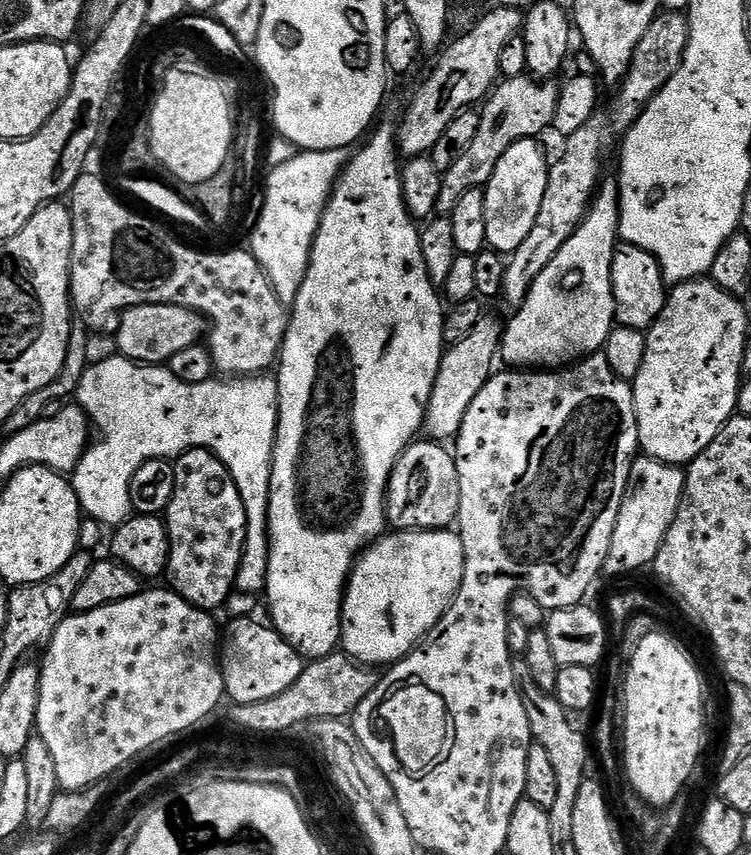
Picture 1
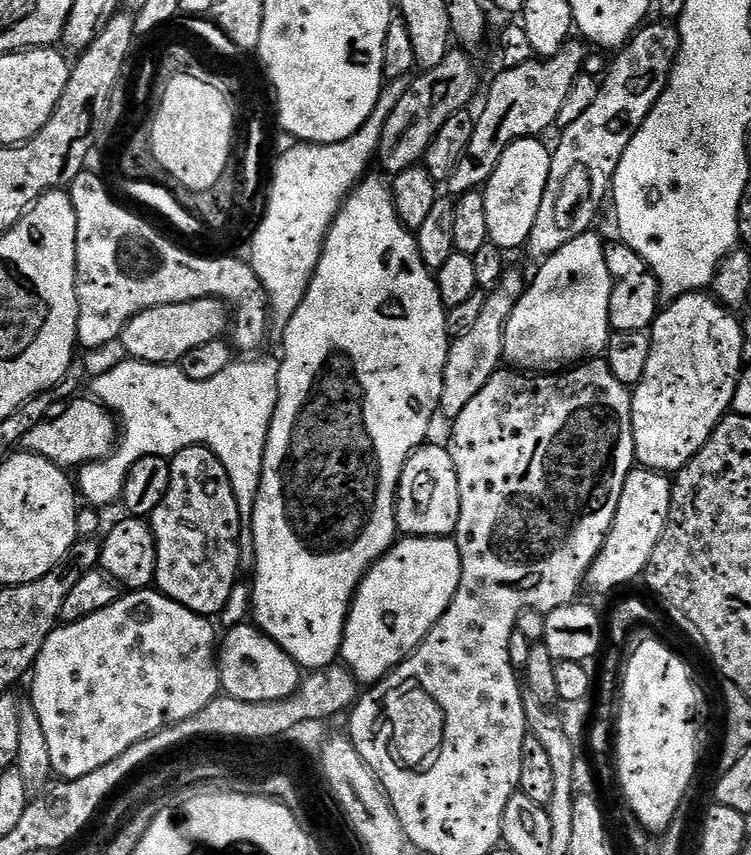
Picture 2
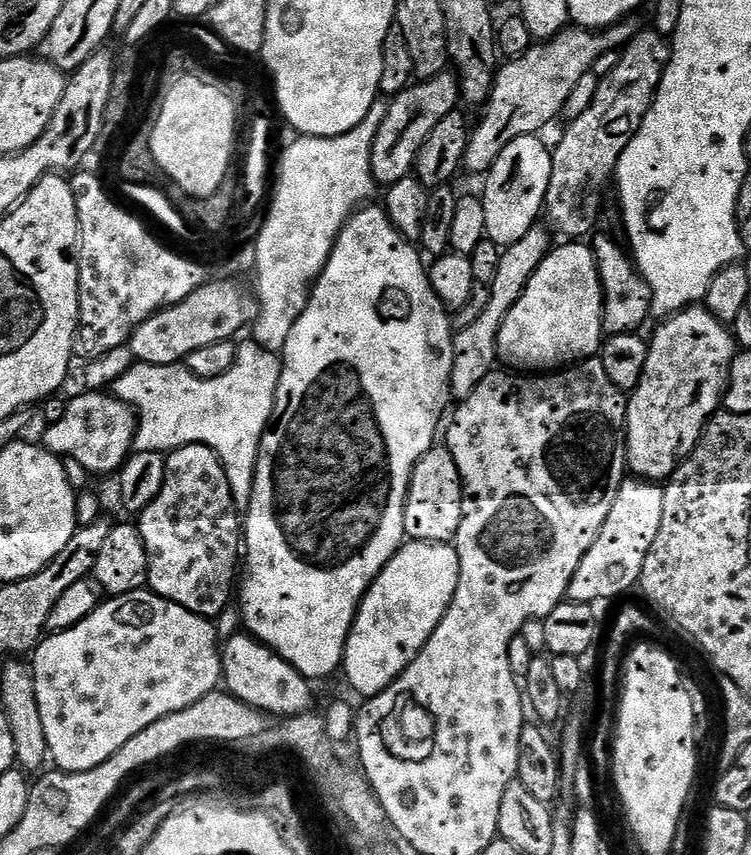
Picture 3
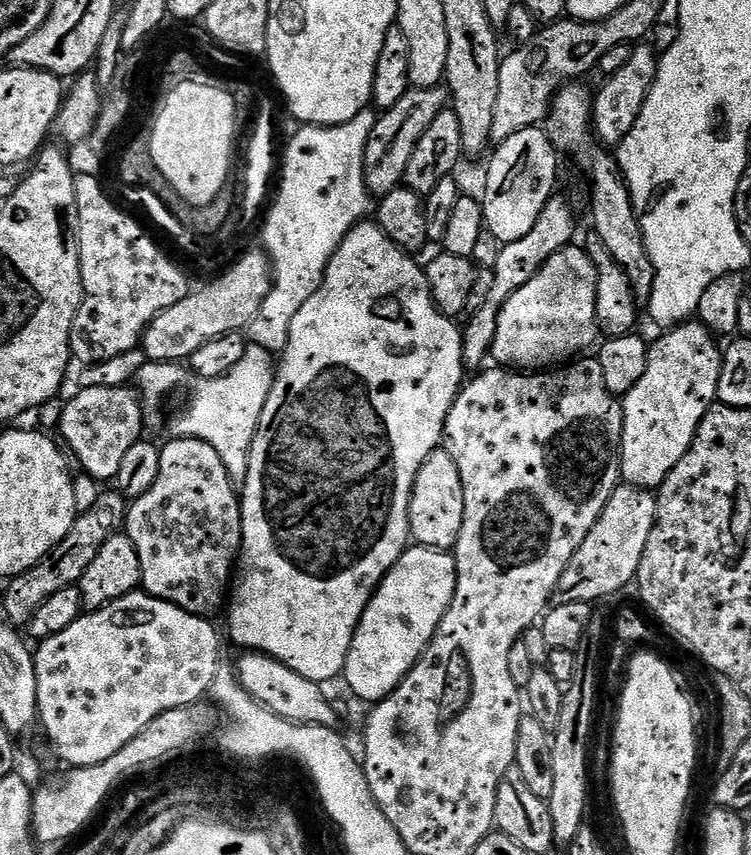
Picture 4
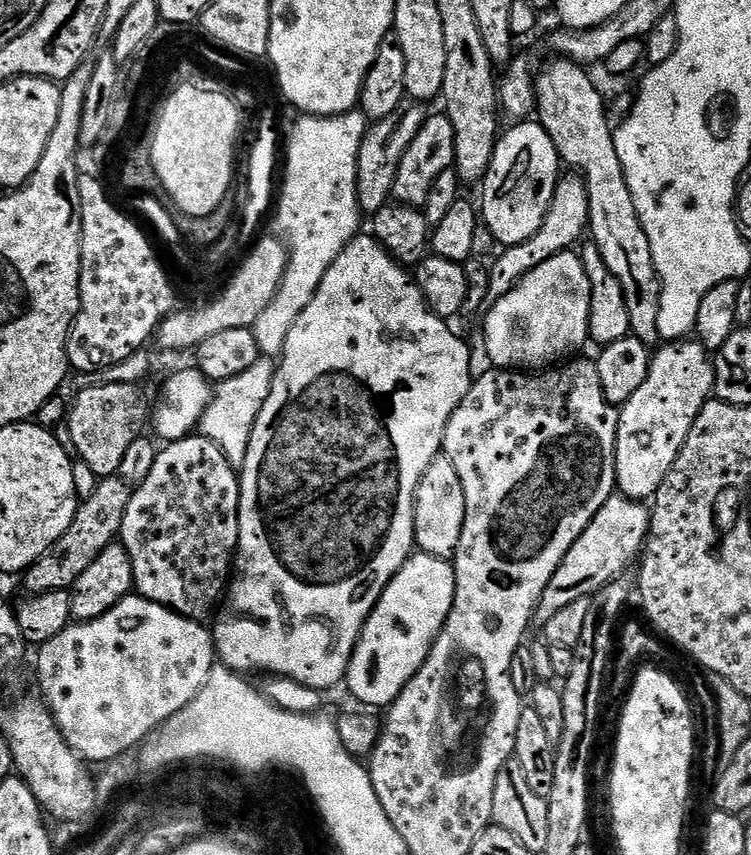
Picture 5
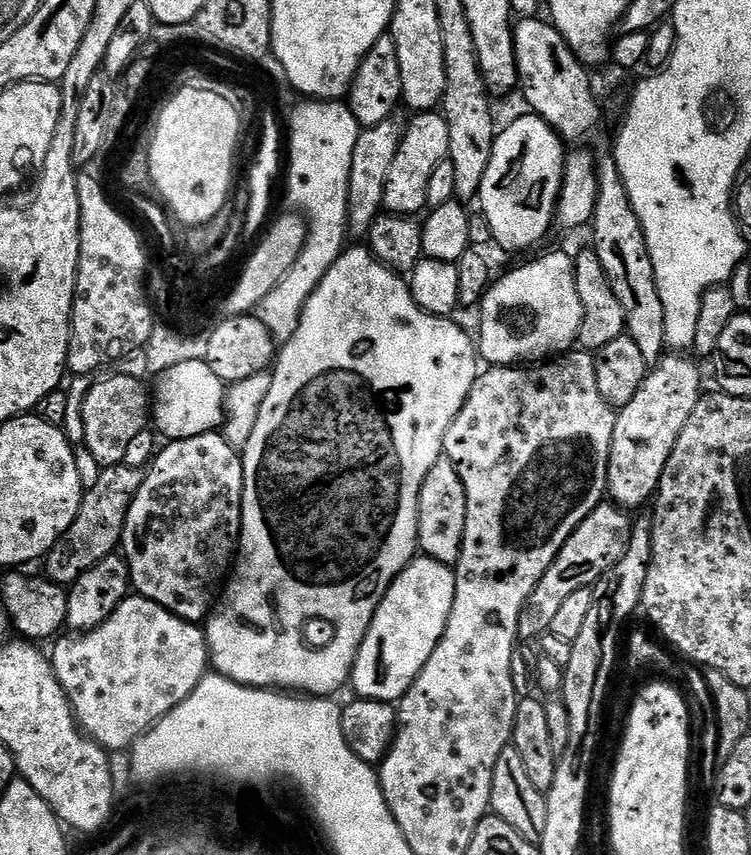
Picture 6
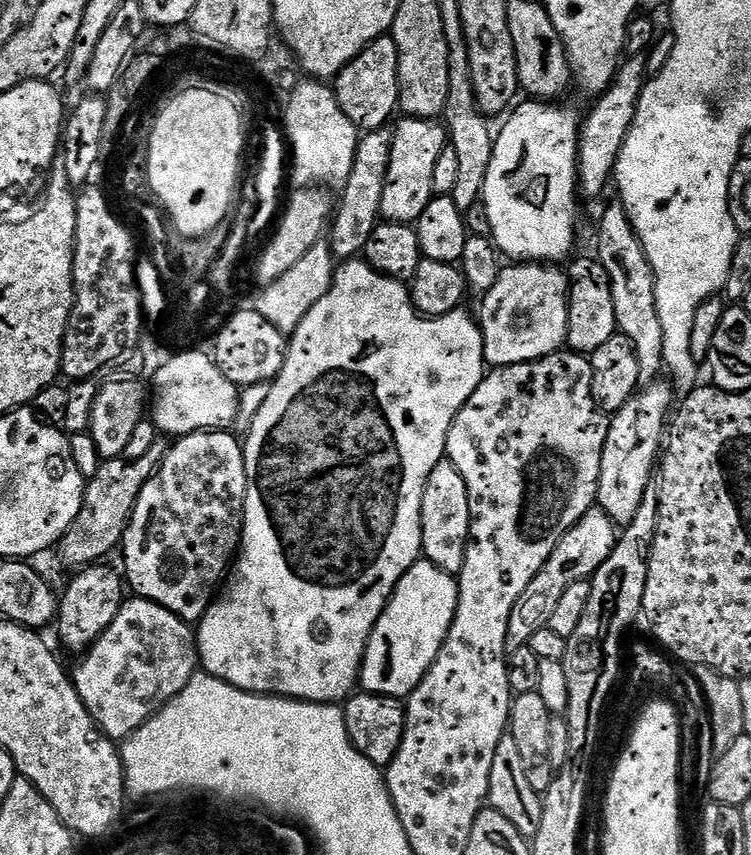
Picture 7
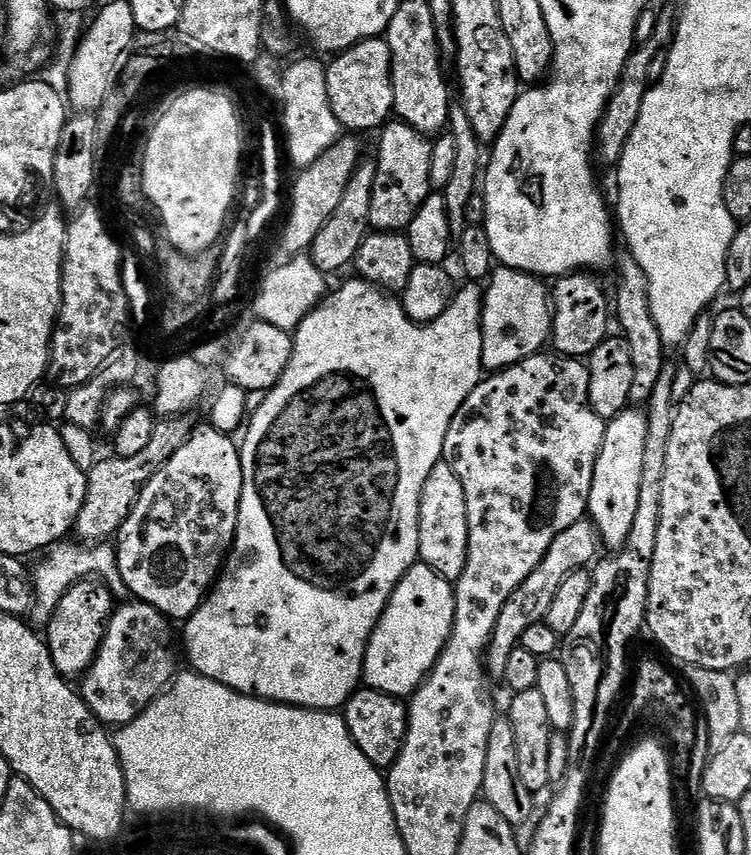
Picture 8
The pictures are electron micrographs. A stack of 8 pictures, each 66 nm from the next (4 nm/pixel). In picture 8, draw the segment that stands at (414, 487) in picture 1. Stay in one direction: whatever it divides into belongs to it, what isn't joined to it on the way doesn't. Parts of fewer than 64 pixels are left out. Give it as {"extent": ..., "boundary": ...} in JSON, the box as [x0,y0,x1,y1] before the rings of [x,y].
{"extent":[420,462,468,582],"boundary":[[[441,462],[430,470],[430,478],[426,478],[426,486],[422,486],[420,499],[420,560],[434,569],[442,579],[455,582],[466,570],[468,557],[468,519],[466,518],[466,490],[462,490],[462,482],[452,465]]]}

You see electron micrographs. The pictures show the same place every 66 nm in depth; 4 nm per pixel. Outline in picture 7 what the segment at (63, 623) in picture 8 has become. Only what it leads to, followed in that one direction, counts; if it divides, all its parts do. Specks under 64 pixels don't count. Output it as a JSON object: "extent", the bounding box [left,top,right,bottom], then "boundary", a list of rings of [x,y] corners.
{"extent":[54,562,126,654],"boundary":[[[97,562],[85,566],[75,573],[76,576],[58,596],[58,607],[54,629],[60,640],[75,654],[83,654],[96,643],[96,640],[114,622],[118,610],[126,599],[126,584],[121,573],[107,568],[107,563]]]}

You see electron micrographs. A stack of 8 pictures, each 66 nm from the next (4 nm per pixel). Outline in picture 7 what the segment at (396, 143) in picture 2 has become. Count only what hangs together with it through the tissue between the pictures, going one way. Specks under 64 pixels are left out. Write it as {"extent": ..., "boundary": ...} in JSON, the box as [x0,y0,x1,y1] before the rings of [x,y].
{"extent":[326,126,392,262],"boundary":[[[388,126],[363,133],[356,143],[354,166],[350,166],[350,178],[346,178],[339,189],[340,205],[337,208],[335,205],[330,231],[326,236],[326,243],[337,261],[347,262],[359,257],[366,246],[366,238],[370,238],[370,234],[376,229],[391,145],[392,128]]]}

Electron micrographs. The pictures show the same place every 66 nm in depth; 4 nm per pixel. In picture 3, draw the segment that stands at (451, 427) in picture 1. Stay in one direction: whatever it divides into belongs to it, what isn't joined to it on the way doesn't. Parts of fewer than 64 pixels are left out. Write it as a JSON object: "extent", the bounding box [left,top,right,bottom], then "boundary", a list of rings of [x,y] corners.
{"extent":[452,227,554,401],"boundary":[[[543,227],[531,228],[526,235],[518,238],[518,242],[507,245],[501,251],[498,274],[494,274],[494,282],[487,289],[488,301],[483,301],[481,313],[474,322],[470,322],[468,326],[455,333],[452,342],[452,353],[454,354],[452,396],[457,401],[465,400],[476,389],[478,382],[482,382],[482,378],[486,378],[497,367],[496,343],[498,334],[502,330],[502,322],[506,318],[506,314],[510,314],[514,302],[518,302],[518,298],[526,290],[534,270],[538,270],[538,266],[547,258],[554,244],[554,241],[548,237],[549,229]]]}

